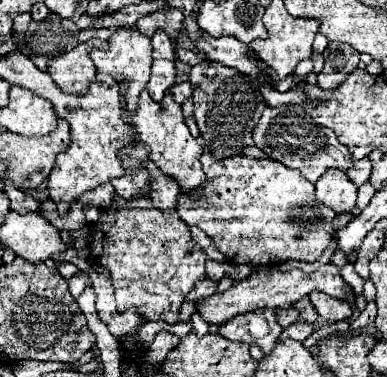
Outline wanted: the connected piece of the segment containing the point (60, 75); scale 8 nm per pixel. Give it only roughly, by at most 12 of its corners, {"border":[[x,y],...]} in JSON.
{"border":[[100,39],[48,61],[48,73],[64,93],[84,95],[96,75],[92,47]]}

